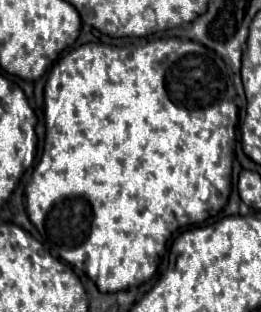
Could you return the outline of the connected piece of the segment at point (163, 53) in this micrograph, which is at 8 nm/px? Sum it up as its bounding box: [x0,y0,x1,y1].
[26,39,238,293]

